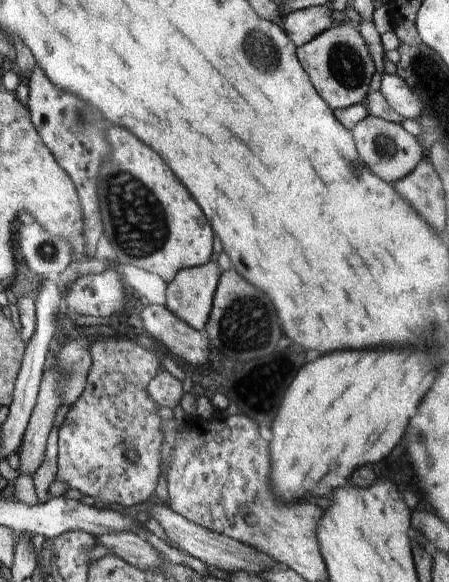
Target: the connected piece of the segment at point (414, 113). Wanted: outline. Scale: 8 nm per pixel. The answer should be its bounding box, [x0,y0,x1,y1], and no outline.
[379,75,423,120]

